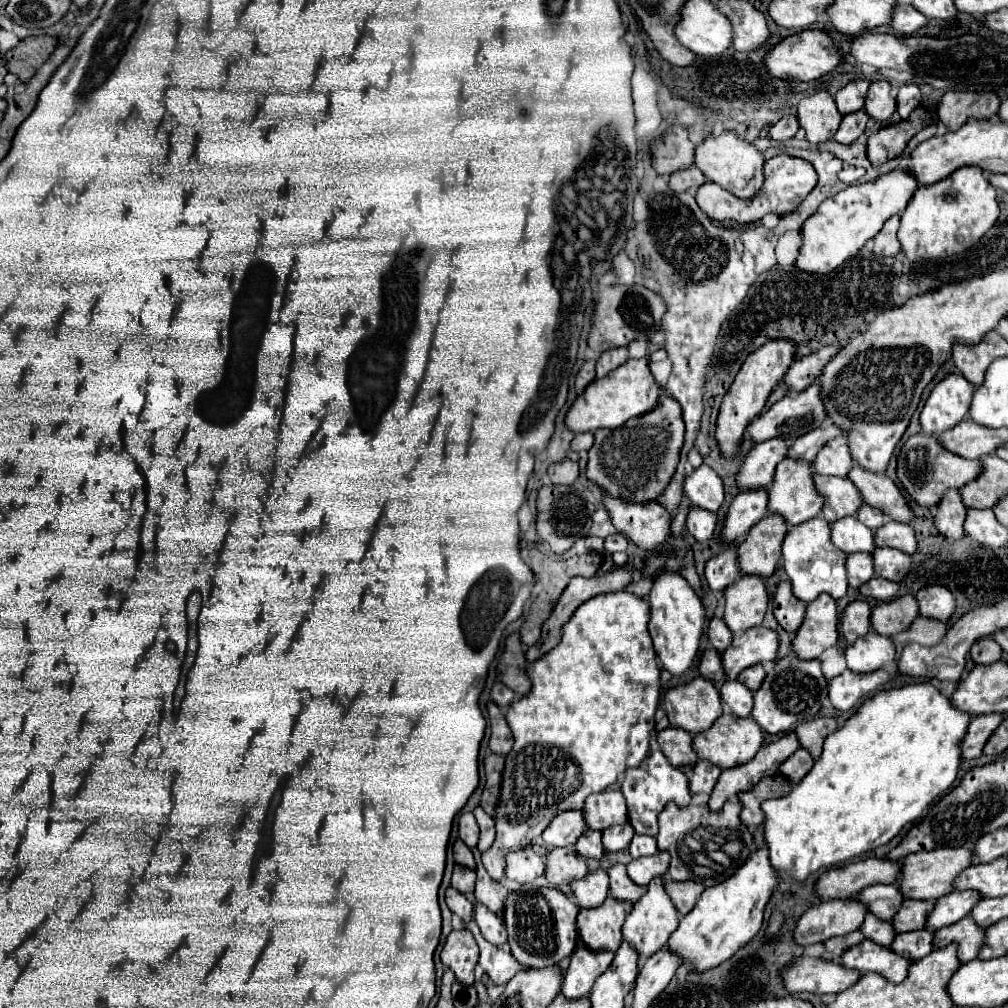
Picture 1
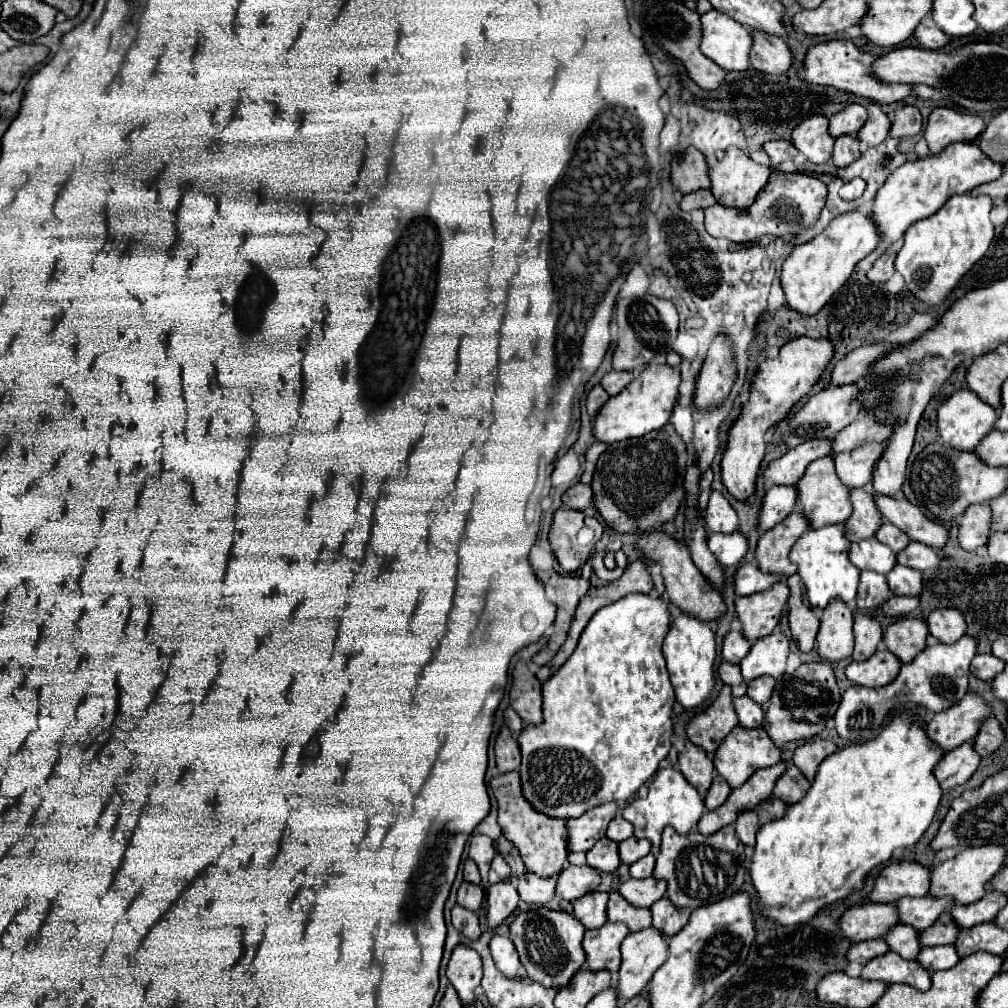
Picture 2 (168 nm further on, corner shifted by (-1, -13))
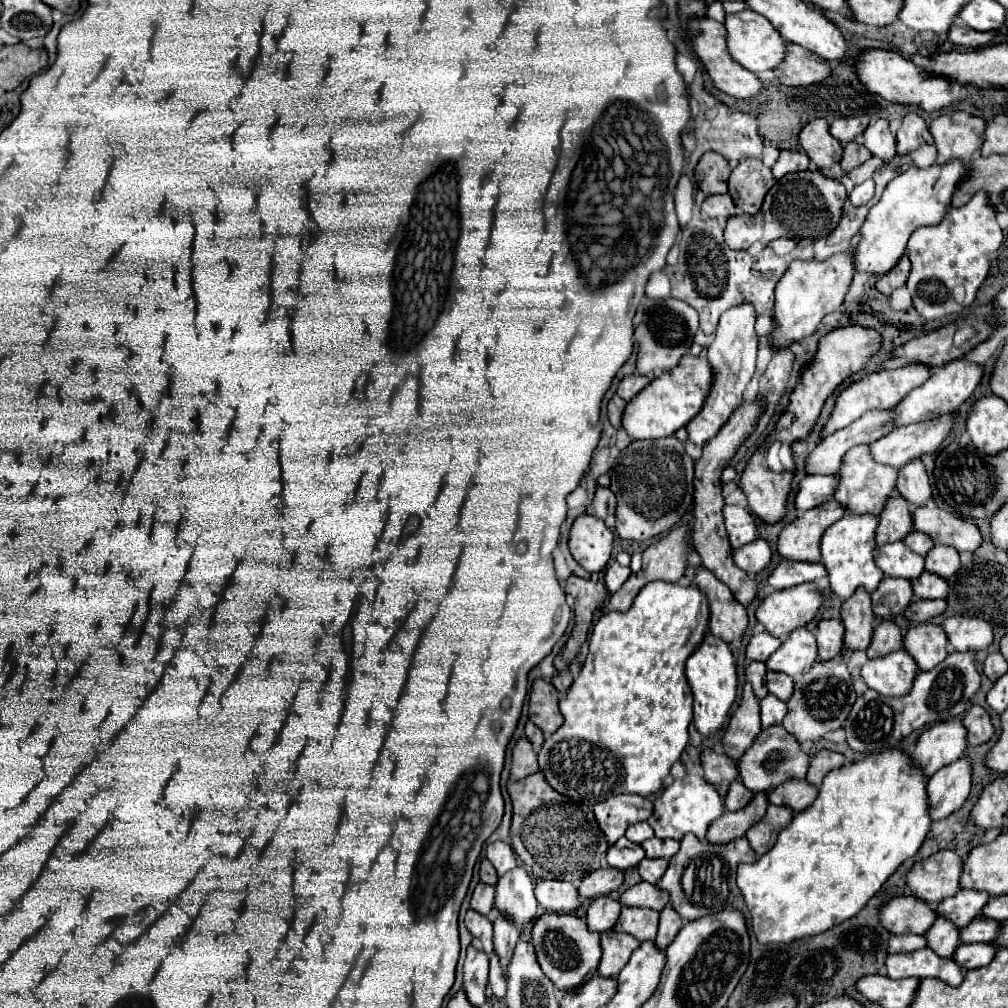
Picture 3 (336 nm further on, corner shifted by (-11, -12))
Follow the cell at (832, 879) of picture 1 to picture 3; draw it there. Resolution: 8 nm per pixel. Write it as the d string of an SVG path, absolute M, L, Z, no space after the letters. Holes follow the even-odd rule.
M940 851L914 863L906 873L906 885L916 899L934 905L958 893L960 869L962 859L956 853Z

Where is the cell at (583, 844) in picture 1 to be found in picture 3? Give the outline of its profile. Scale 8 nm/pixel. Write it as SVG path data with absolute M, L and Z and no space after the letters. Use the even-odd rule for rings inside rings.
M620 837L614 845L606 851L606 863L616 869L632 869L644 859L642 847L638 843L628 841L626 837Z

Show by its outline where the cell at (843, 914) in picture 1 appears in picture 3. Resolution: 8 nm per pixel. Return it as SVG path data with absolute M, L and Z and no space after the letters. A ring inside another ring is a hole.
M902 895L892 897L888 903L884 903L878 911L878 919L880 925L894 935L922 935L924 931L928 931L928 925L932 925L932 921L936 919L936 911L916 897Z

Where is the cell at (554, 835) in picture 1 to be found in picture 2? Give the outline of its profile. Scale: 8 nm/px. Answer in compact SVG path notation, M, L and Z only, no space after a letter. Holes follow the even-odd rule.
M606 802L578 818L570 818L568 822L570 852L588 852L600 838L606 836L606 828L618 812L620 812L618 802Z

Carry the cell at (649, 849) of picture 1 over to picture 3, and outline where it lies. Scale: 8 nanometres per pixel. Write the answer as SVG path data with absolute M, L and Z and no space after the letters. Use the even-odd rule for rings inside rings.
M642 859L638 863L638 873L644 881L656 885L656 881L664 875L666 867L668 867L668 859Z

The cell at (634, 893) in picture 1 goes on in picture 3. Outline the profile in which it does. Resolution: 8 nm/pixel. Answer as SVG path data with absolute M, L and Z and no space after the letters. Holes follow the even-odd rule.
M622 907L618 923L614 925L616 931L624 931L634 935L638 941L654 939L658 931L658 911L644 909L644 907Z

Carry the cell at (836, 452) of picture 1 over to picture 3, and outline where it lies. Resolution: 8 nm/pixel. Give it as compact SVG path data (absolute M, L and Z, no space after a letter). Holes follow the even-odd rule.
M952 413L938 417L936 421L922 421L892 429L888 435L870 443L870 455L880 465L904 467L908 461L926 453L934 453L952 429Z

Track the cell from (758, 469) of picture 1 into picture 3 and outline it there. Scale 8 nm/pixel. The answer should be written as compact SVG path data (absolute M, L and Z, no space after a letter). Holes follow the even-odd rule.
M892 411L864 413L864 417L828 435L816 445L814 451L808 453L804 463L806 475L836 475L836 469L848 449L872 443L888 431L892 431Z

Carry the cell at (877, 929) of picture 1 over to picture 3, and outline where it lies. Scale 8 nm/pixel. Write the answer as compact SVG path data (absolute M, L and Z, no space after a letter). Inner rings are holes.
M938 917L934 921L934 925L924 933L928 947L940 955L940 957L952 957L956 945L960 943L960 935L958 935L958 927L948 925L948 921L944 921L944 917Z

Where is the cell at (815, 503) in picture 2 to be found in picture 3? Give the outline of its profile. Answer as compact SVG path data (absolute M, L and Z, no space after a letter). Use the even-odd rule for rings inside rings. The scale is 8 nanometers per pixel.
M858 445L854 449L850 449L844 459L842 465L838 469L838 487L834 489L834 501L838 501L848 513L872 513L878 515L880 509L884 507L884 501L892 495L894 487L896 487L896 475L898 469L886 467L886 465L876 465L872 461L872 457L868 457L868 447L866 445Z

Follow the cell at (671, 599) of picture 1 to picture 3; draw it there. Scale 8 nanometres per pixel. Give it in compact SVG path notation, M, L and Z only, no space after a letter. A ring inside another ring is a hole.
M706 633L700 645L688 657L684 673L694 695L694 725L702 735L710 735L726 723L728 711L736 699L738 679L736 679L734 657L730 653L728 643L724 643L720 637L714 637L712 633Z

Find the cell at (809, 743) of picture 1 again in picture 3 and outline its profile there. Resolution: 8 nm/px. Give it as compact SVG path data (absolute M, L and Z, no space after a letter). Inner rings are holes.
M820 749L812 761L810 761L810 767L808 767L808 775L806 775L806 781L820 787L822 785L822 779L826 777L828 771L836 769L836 767L842 767L846 763L844 755L842 753L836 753L836 751L830 751L830 749Z

